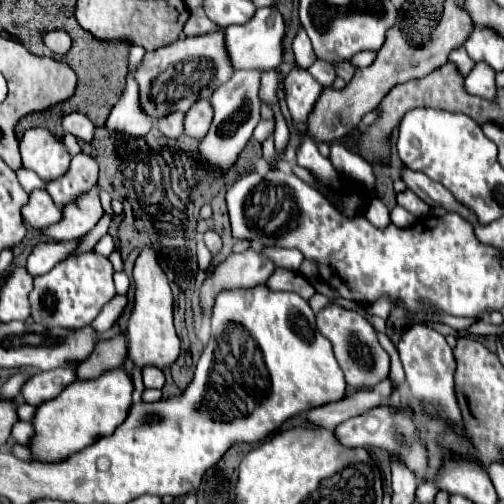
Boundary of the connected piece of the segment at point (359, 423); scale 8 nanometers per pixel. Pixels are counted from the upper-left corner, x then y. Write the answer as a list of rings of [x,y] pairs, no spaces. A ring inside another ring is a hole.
[[[375,407],[363,415],[357,415],[345,423],[341,423],[335,429],[339,441],[347,447],[381,447],[385,449],[389,455],[397,455],[401,459],[401,463],[411,469],[417,477],[417,481],[423,481],[427,475],[427,445],[423,445],[423,439],[415,427],[415,423],[411,421],[411,411],[409,409],[391,409],[391,407]]]

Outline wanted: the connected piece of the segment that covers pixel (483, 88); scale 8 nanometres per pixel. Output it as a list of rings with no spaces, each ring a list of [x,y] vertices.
[[[477,63],[473,67],[473,71],[465,77],[463,87],[471,95],[477,95],[487,101],[497,101],[495,71],[491,71],[491,67],[487,67],[487,63]]]

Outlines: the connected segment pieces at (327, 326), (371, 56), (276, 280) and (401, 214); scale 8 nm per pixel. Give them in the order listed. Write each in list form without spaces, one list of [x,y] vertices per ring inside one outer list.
[[[329,303],[317,313],[317,329],[331,341],[339,367],[345,373],[345,381],[353,389],[369,389],[389,375],[389,355],[379,345],[373,325],[361,313]]]
[[[363,51],[353,56],[350,60],[351,64],[356,68],[368,67],[376,59],[377,53],[373,51]]]
[[[277,269],[269,281],[267,287],[273,291],[293,291],[299,293],[303,299],[311,299],[315,289],[311,287],[311,283],[299,275],[299,271],[287,271],[287,269]]]
[[[397,205],[391,209],[391,223],[399,225],[399,227],[407,227],[407,225],[415,223],[415,217],[411,217],[411,213],[407,213],[403,207]]]

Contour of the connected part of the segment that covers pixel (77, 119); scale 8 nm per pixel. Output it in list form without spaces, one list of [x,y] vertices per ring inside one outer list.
[[[69,113],[63,117],[63,129],[71,135],[75,135],[77,139],[91,143],[95,137],[95,125],[81,113]]]

